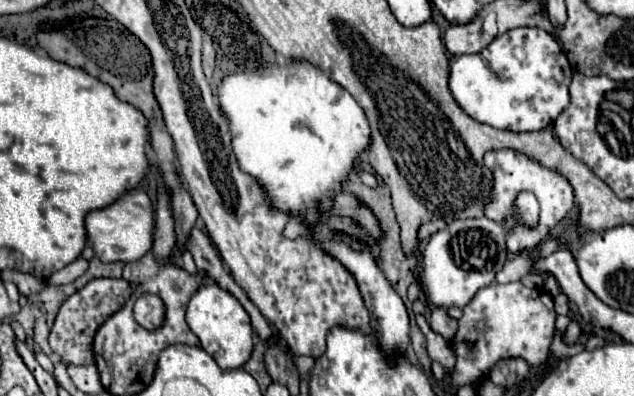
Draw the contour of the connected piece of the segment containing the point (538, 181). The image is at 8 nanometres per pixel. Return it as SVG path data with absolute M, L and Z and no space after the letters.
M500 149L500 151L490 151L484 157L484 163L488 169L492 169L494 173L494 193L492 193L492 203L484 209L488 219L510 219L512 215L516 215L516 211L512 211L512 203L516 201L518 193L522 191L530 191L536 195L538 203L540 203L540 223L536 227L514 227L512 235L508 235L506 239L506 247L510 253L520 253L524 249L534 249L542 239L546 239L548 231L566 217L566 213L574 207L574 193L570 183L554 173L544 169L542 165L538 165L536 161L528 159L522 153L516 153L512 149Z

